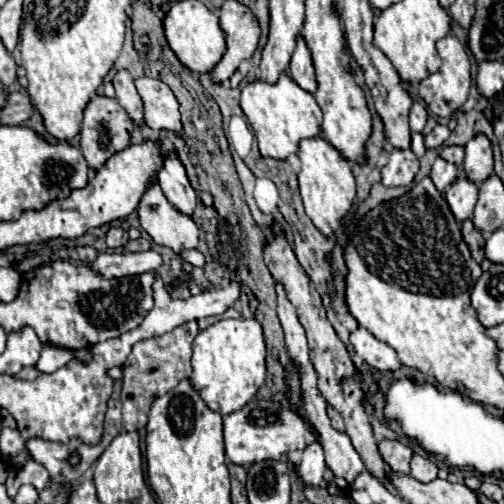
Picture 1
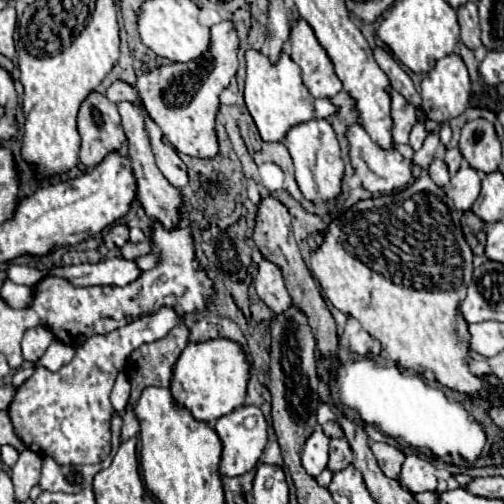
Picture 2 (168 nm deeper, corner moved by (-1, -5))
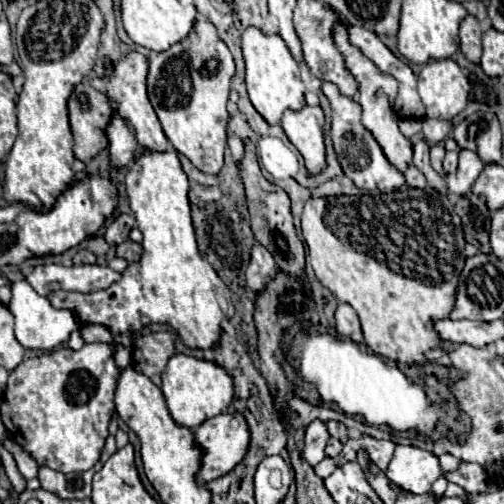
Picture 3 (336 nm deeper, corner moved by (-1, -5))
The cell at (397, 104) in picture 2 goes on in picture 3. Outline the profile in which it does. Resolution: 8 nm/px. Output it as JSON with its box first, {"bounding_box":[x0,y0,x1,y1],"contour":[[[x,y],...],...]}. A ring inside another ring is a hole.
{"bounding_box":[399,119,421,139],"contour":[[[401,119],[401,121],[399,121],[399,129],[401,129],[401,133],[403,133],[405,137],[411,139],[415,133],[421,131],[421,121],[419,121],[419,119]]]}

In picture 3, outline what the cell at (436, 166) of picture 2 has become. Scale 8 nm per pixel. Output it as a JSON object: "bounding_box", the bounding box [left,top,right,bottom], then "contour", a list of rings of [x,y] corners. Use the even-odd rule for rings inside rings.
{"bounding_box":[431,143,445,173],"contour":[[[437,143],[437,145],[431,147],[431,165],[433,165],[433,169],[439,171],[439,173],[443,173],[443,169],[441,169],[443,155],[445,155],[445,147],[443,147],[441,143]]]}

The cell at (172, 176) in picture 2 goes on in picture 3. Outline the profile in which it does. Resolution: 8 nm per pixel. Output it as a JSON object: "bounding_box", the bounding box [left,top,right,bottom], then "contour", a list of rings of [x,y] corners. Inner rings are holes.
{"bounding_box":[89,51,171,151],"contour":[[[129,51],[117,65],[115,65],[115,73],[111,79],[103,79],[99,77],[90,78],[89,83],[95,89],[99,89],[101,93],[109,95],[111,99],[115,99],[119,103],[119,113],[133,125],[139,147],[143,149],[151,149],[151,151],[167,151],[171,149],[161,123],[153,111],[153,105],[149,103],[147,97],[147,69],[149,69],[149,61],[143,53],[139,51]]]}

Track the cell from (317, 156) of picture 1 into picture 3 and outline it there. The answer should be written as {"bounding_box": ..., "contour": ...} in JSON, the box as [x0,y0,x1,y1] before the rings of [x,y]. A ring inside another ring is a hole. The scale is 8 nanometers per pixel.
{"bounding_box":[281,105,325,175],"contour":[[[305,105],[299,111],[287,109],[281,117],[281,127],[285,129],[289,141],[303,155],[311,175],[321,173],[325,167],[323,125],[325,125],[325,115],[321,107],[311,107],[311,105]]]}

